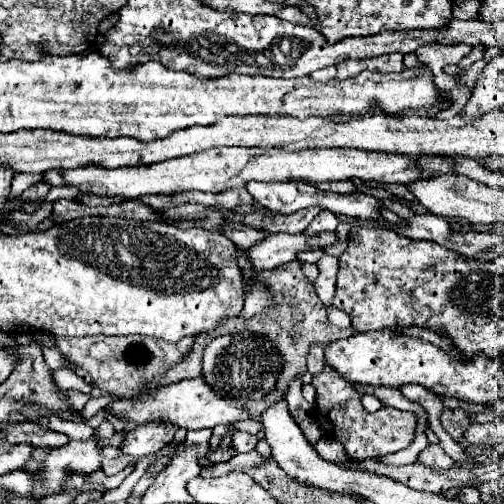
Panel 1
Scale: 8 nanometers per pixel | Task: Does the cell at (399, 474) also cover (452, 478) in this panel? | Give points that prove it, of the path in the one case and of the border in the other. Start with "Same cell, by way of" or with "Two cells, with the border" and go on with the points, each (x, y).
Same cell, by way of (417, 472)

